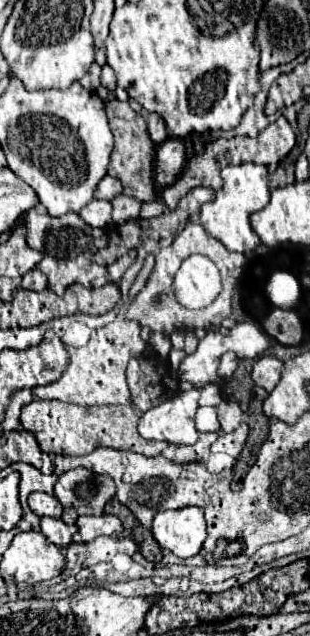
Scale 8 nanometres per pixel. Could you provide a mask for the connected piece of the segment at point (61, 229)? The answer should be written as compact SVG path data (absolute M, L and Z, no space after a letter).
M29 209L25 213L25 227L27 227L27 245L41 251L45 257L37 265L47 277L49 277L49 289L55 291L57 295L63 295L63 291L71 283L83 282L85 287L98 288L107 283L119 281L127 267L135 261L137 251L131 249L123 257L109 266L100 266L93 263L93 255L101 249L107 247L107 231L105 229L93 229L89 227L77 213L65 213L61 217L51 217L39 209Z

